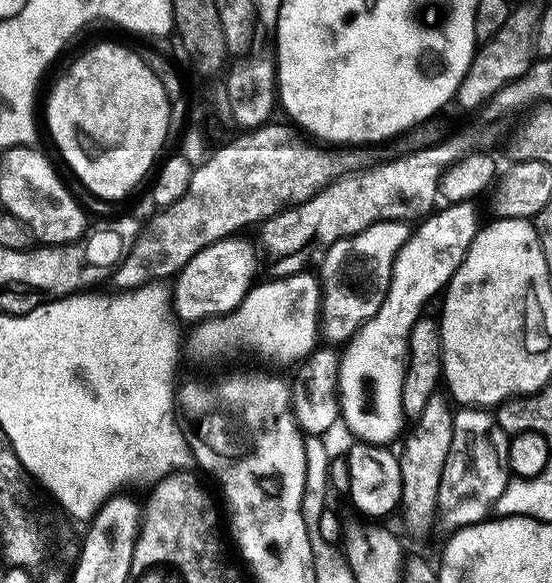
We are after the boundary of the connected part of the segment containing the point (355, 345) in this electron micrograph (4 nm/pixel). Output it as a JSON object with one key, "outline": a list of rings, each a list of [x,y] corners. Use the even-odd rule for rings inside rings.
{"outline":[[[473,201],[446,204],[425,217],[411,231],[409,238],[404,242],[404,246],[394,257],[394,269],[390,275],[390,285],[380,310],[376,310],[374,317],[350,337],[344,348],[346,353],[344,351],[341,353],[338,361],[340,420],[343,425],[346,423],[350,427],[351,434],[359,441],[390,446],[393,445],[392,442],[398,435],[400,435],[399,437],[403,435],[402,391],[406,377],[406,361],[410,354],[410,331],[415,322],[418,321],[419,316],[423,315],[425,308],[422,307],[434,295],[437,297],[445,289],[452,278],[452,274],[465,258],[468,246],[480,227],[478,212],[474,207],[476,206]]]}

